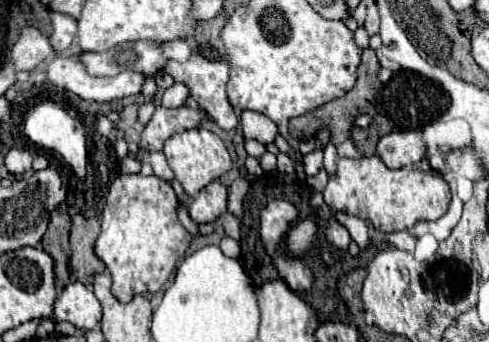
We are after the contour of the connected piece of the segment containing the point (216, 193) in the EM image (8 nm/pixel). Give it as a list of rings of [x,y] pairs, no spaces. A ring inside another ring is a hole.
[[[218,180],[210,182],[200,190],[200,194],[188,206],[190,218],[196,224],[218,220],[222,214],[226,214],[226,196],[228,188],[224,184],[220,184]]]

